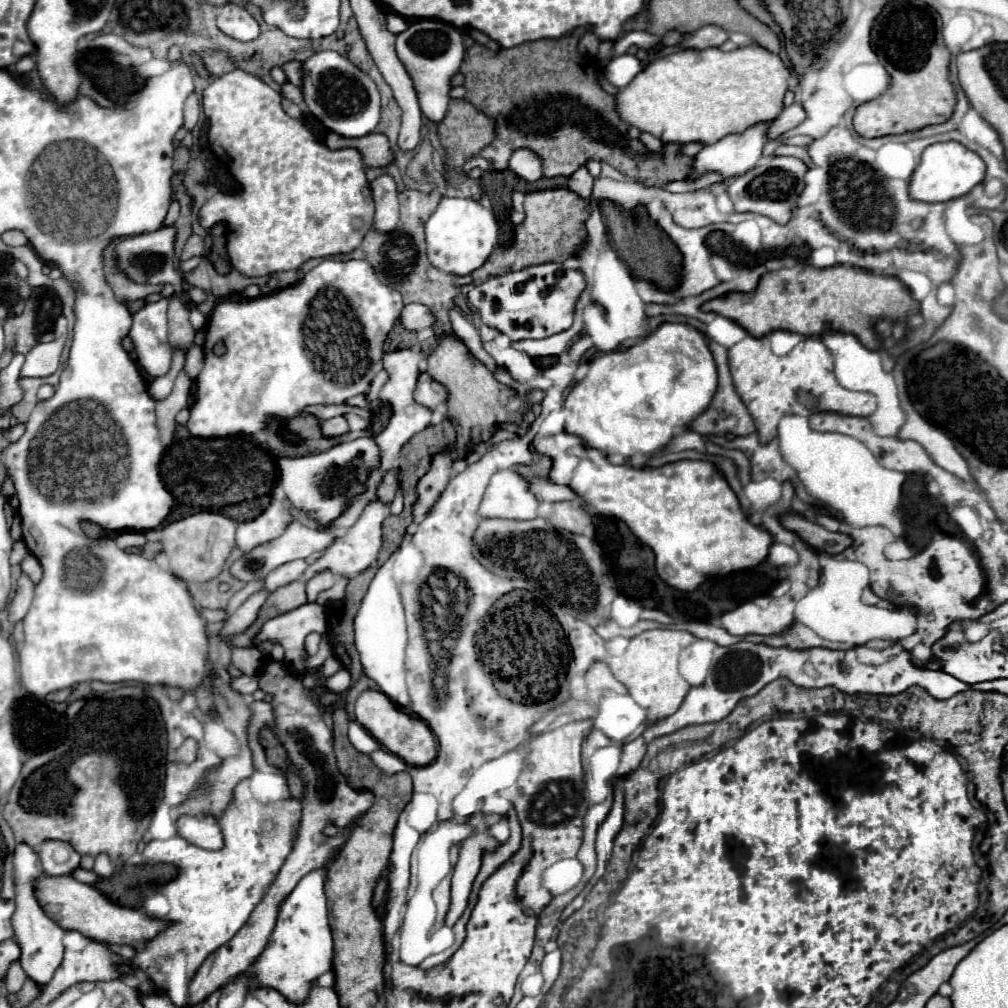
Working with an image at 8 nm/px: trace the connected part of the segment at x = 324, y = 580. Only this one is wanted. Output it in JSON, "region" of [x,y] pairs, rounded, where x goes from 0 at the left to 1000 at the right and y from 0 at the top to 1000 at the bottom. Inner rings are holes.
{"region":[[[318,567],[318,569],[313,569],[307,577],[305,577],[305,591],[307,591],[307,597],[313,597],[313,593],[328,583],[332,579],[332,571],[328,567]]]}

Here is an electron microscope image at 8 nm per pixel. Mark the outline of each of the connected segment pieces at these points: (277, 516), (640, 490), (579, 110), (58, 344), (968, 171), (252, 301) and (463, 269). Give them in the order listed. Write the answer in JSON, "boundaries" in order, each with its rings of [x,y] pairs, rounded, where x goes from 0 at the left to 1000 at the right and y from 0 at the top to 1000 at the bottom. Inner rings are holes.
{"boundaries":[[[[271,496],[267,504],[259,512],[255,512],[249,518],[239,518],[235,524],[235,544],[239,548],[249,548],[249,544],[263,540],[265,536],[271,536],[273,532],[279,532],[285,514],[289,514],[283,506],[283,502],[277,496]]],[[[557,429],[557,431],[551,431],[551,433],[533,433],[533,435],[529,437],[529,440],[527,440],[527,446],[533,446],[535,450],[545,450],[545,452],[549,452],[551,460],[549,460],[547,470],[545,470],[545,476],[547,476],[547,478],[551,478],[551,480],[564,480],[564,482],[576,492],[576,496],[578,496],[582,502],[588,502],[588,504],[590,504],[592,510],[612,512],[612,514],[616,514],[618,518],[622,518],[622,522],[626,524],[626,528],[628,528],[638,540],[642,540],[644,544],[648,544],[650,554],[652,554],[652,558],[650,558],[650,560],[652,560],[652,569],[654,569],[656,575],[660,575],[660,577],[662,577],[664,581],[668,581],[668,583],[674,583],[674,585],[678,585],[678,587],[686,587],[686,585],[689,585],[697,575],[701,575],[703,571],[719,571],[719,569],[723,569],[723,567],[731,567],[731,565],[739,565],[739,563],[749,563],[749,562],[753,562],[755,558],[759,558],[759,554],[761,554],[761,550],[763,550],[763,544],[765,544],[765,540],[767,540],[765,530],[763,530],[761,526],[757,526],[757,524],[747,522],[747,520],[741,516],[741,510],[737,510],[737,504],[735,504],[735,500],[733,500],[729,488],[727,488],[725,482],[721,480],[719,472],[717,472],[717,470],[711,466],[711,462],[705,460],[705,458],[680,456],[680,458],[660,460],[660,462],[656,462],[656,464],[646,464],[646,466],[644,466],[644,464],[628,464],[628,462],[608,462],[596,446],[582,444],[572,433],[563,431],[563,429]]],[[[570,30],[566,36],[555,40],[531,40],[511,48],[497,48],[495,52],[487,52],[477,44],[471,44],[461,52],[457,63],[457,73],[461,75],[459,85],[463,89],[461,99],[481,115],[491,119],[491,137],[473,155],[489,163],[485,165],[485,169],[501,169],[509,149],[525,147],[537,157],[541,177],[564,177],[570,169],[574,169],[574,165],[580,165],[582,159],[588,157],[594,161],[600,159],[602,163],[612,167],[620,177],[638,181],[640,185],[658,185],[666,179],[680,179],[684,173],[686,157],[674,153],[676,143],[660,143],[660,157],[656,159],[640,151],[636,139],[624,139],[622,123],[614,117],[608,95],[594,85],[594,69],[588,65],[588,62],[580,62],[578,56],[574,58],[572,46],[574,32]]],[[[59,313],[55,317],[53,331],[53,338],[38,340],[29,347],[21,373],[51,373],[59,365],[59,357],[68,332],[64,313]]],[[[932,141],[916,149],[914,161],[902,181],[902,194],[914,200],[939,200],[963,190],[977,175],[975,159],[951,141]]],[[[320,258],[316,264],[307,268],[299,280],[285,284],[273,292],[265,292],[265,294],[257,294],[257,296],[231,296],[231,298],[217,300],[213,304],[211,312],[207,313],[207,321],[205,321],[205,333],[203,333],[203,341],[201,341],[203,359],[195,373],[195,397],[189,405],[189,415],[186,421],[188,429],[197,435],[221,435],[221,433],[233,433],[233,431],[249,431],[251,433],[261,427],[261,421],[265,421],[265,417],[269,417],[269,413],[289,417],[289,413],[303,411],[305,403],[342,401],[342,397],[346,397],[354,391],[362,391],[368,383],[368,377],[380,365],[380,341],[382,341],[382,335],[388,329],[392,317],[396,315],[398,308],[400,308],[400,298],[398,298],[396,290],[378,282],[374,278],[368,262],[364,262],[364,258],[342,258],[342,260]],[[215,339],[221,339],[225,345],[225,349],[221,353],[211,351],[211,343]]],[[[439,194],[434,208],[422,220],[422,238],[424,238],[424,254],[428,262],[443,272],[463,274],[469,268],[477,266],[495,238],[495,222],[487,208],[479,206],[469,196],[445,196]]]]}

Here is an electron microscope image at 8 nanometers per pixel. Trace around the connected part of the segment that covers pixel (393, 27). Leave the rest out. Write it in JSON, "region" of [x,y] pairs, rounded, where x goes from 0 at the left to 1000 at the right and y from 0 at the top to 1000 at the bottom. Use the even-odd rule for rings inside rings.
{"region":[[[386,12],[384,14],[384,28],[390,32],[390,34],[396,34],[396,32],[402,32],[404,30],[404,20],[392,12]]]}

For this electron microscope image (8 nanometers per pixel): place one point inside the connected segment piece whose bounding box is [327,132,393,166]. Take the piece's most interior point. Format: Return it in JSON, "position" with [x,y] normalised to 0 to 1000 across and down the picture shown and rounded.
{"position":[371,147]}

